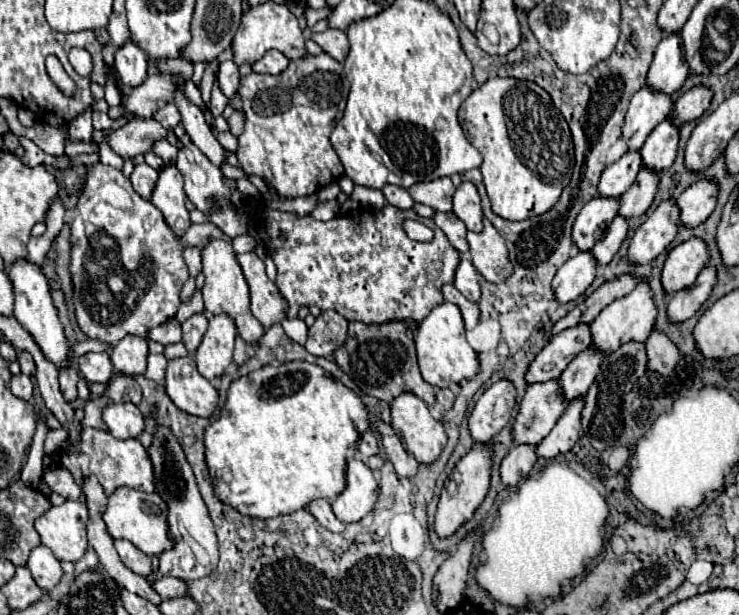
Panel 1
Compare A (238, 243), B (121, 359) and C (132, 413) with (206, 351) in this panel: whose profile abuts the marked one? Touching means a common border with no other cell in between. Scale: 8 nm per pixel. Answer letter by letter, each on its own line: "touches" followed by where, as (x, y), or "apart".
A: apart
B: apart
C: apart

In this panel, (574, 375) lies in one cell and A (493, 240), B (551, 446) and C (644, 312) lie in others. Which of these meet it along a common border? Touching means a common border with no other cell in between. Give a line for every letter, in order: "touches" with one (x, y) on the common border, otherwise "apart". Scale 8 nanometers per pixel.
A: apart
B: touches (574, 400)
C: touches (598, 349)

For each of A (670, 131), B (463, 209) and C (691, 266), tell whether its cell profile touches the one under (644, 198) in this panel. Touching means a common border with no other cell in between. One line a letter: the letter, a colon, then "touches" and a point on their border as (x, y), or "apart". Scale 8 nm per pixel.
A: touches (650, 169)
B: apart
C: apart

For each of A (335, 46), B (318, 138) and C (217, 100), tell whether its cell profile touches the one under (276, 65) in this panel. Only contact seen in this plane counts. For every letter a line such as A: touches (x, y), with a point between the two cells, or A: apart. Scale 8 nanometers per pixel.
A: apart
B: touches (272, 74)
C: apart

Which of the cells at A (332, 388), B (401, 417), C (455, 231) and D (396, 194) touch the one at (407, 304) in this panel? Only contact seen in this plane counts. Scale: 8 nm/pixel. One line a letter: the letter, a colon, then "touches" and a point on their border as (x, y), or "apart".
A: apart
B: apart
C: touches (446, 237)
D: touches (399, 207)

